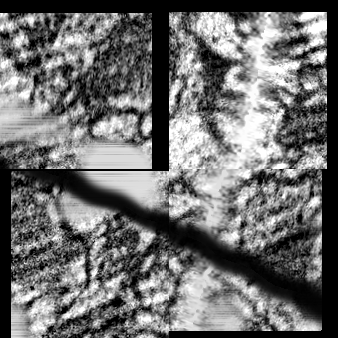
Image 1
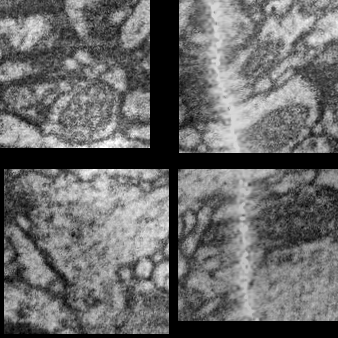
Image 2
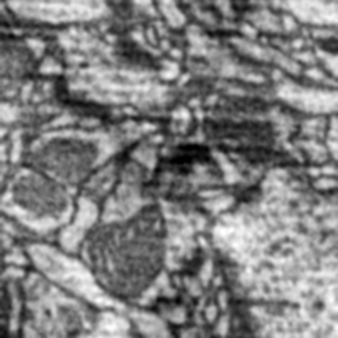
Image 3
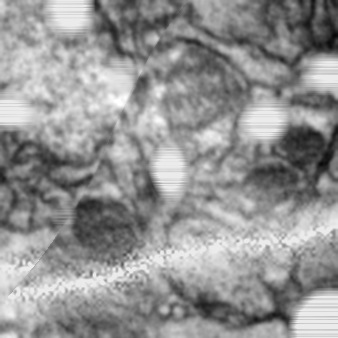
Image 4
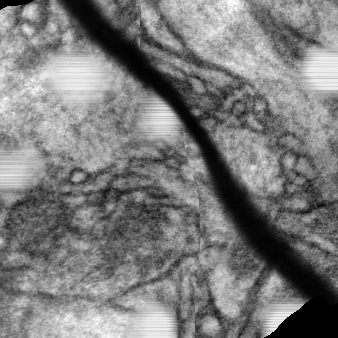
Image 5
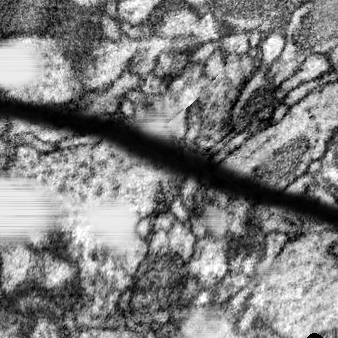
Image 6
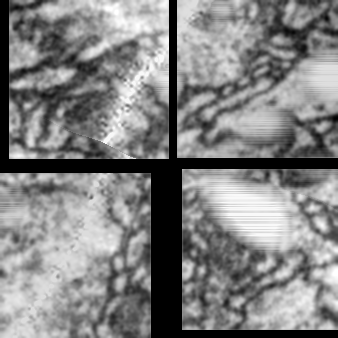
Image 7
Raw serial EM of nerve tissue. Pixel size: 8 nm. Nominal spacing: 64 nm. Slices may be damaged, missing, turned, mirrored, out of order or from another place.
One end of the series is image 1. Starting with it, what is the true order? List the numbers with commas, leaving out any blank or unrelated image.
1, 2, 6, 5, 7, 4, 3

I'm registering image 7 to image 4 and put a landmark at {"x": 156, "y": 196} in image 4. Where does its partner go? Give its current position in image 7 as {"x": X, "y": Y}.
{"x": 152, "y": 132}

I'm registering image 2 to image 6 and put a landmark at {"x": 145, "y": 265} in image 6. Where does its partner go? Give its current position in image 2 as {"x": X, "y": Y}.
{"x": 130, "y": 300}

